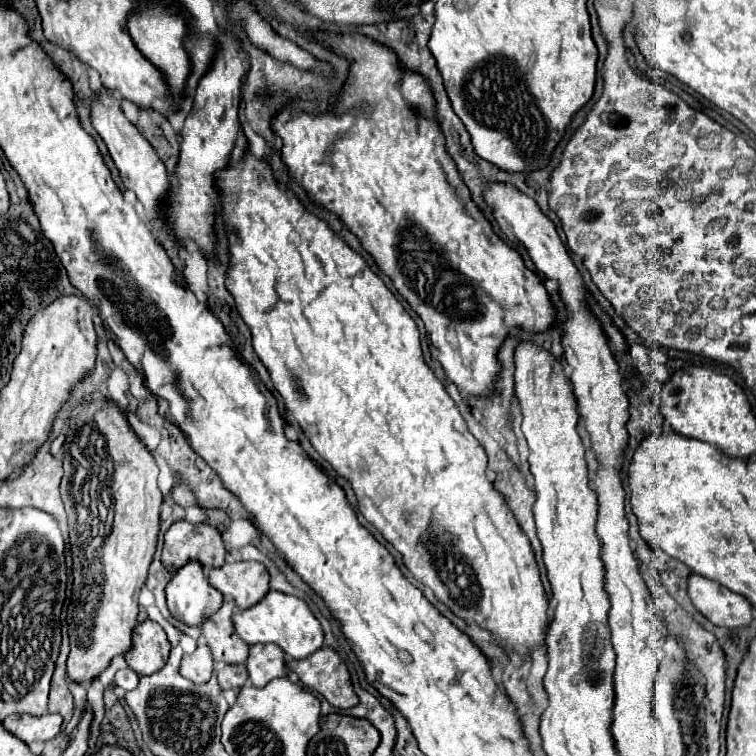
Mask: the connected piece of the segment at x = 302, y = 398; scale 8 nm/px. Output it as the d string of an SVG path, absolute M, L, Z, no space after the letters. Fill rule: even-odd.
M244 155L238 165L228 165L222 173L218 173L218 187L222 193L224 219L228 223L228 241L230 241L230 261L232 269L226 273L226 287L236 299L236 307L252 331L252 345L264 367L268 369L276 391L282 395L288 411L300 423L302 431L310 439L312 447L334 467L334 471L348 479L354 495L358 499L358 509L368 523L372 523L382 537L402 555L404 565L414 575L414 579L434 591L440 603L444 603L456 617L476 623L482 629L488 629L498 643L504 647L504 653L512 659L530 657L536 649L546 649L546 633L548 633L548 599L540 579L540 569L534 561L534 551L530 547L528 537L522 527L514 519L514 513L506 505L502 493L494 489L494 483L486 475L488 457L482 445L472 437L464 419L458 413L458 407L446 393L444 385L438 381L434 371L424 363L424 353L420 347L420 333L414 319L406 313L402 303L388 291L382 279L372 273L366 261L354 253L338 235L330 231L330 227L316 219L312 213L306 213L298 199L276 185L270 167L264 161L258 161L254 155ZM264 175L264 181L258 177Z

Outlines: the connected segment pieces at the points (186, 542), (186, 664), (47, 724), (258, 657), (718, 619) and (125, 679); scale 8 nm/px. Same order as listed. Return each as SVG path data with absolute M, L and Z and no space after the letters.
M184 519L172 523L164 535L162 563L170 573L186 561L198 559L204 567L220 567L226 561L222 533L208 523L188 523Z
M200 645L192 655L182 657L180 675L196 685L206 683L212 677L212 671L214 671L214 659L206 645Z
M46 713L40 717L34 715L8 715L2 721L4 729L10 731L12 735L16 735L18 739L22 739L24 743L32 743L32 741L48 741L52 737L56 737L60 733L60 725L62 725L62 717L54 715L54 713Z
M272 643L250 645L246 669L250 675L250 683L254 687L264 687L268 681L286 675L284 653L278 649L278 645Z
M692 573L688 579L688 595L694 607L714 625L726 629L748 627L752 623L752 605L746 597L720 587L718 583Z
M120 669L114 677L114 683L124 691L132 691L138 685L138 675L132 669Z

